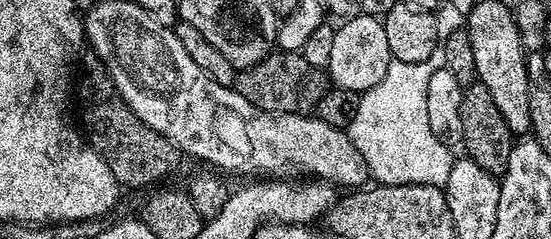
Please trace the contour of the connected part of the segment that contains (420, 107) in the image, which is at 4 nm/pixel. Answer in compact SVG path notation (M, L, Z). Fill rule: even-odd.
M438 48L432 58L407 64L406 62L390 61L383 80L375 84L375 88L364 91L359 100L359 112L355 112L355 120L351 120L347 131L351 144L363 156L369 169L370 179L377 184L427 184L428 186L445 187L447 176L451 176L451 168L455 154L448 150L446 143L431 132L431 124L427 120L427 84L431 84L431 76L437 70L445 69L445 51Z

